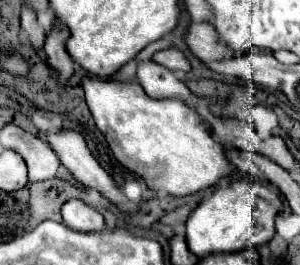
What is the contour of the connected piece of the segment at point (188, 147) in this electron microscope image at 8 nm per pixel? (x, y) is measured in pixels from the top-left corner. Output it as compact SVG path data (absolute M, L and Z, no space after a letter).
M85 76L83 88L87 106L95 118L97 128L107 138L111 152L125 168L139 174L149 188L163 190L171 196L187 196L219 186L233 172L233 166L225 158L223 146L211 138L211 132L209 128L205 128L203 118L187 102L179 98L149 98L137 82L119 82L97 76Z

